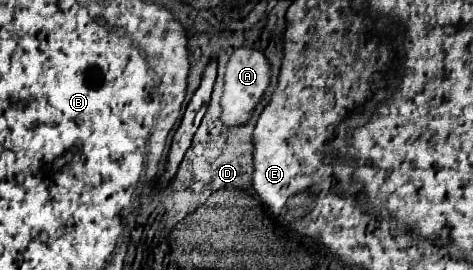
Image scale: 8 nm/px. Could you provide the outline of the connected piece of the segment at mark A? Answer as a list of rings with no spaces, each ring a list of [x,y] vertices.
[[[252,48],[234,50],[234,54],[228,60],[226,76],[224,76],[224,94],[222,94],[222,102],[220,102],[222,124],[226,128],[244,126],[250,120],[256,104],[262,100],[268,84],[270,84],[270,68],[268,68],[264,54],[260,50],[252,50]]]

